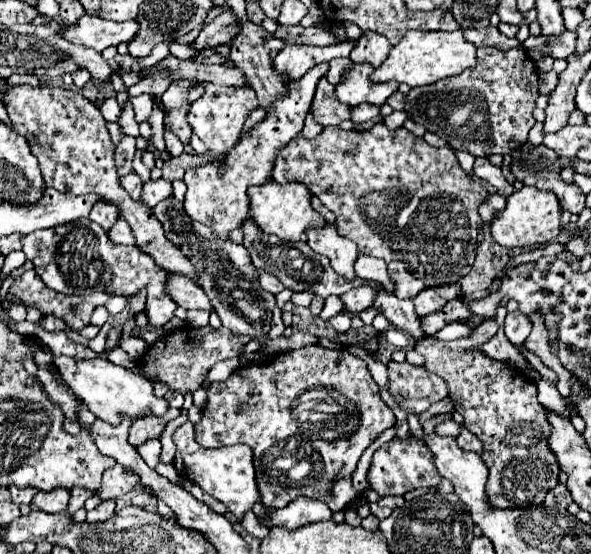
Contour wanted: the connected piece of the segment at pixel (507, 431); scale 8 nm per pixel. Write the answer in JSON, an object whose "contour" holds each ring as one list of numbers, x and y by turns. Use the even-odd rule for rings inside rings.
{"contour":[[493,318,483,320,469,338,441,342,431,336,421,338,417,342,415,352,425,358,425,368,439,374,449,386,449,398,453,408,465,418,465,426,475,432,483,442,483,462,489,468,487,496,495,508,529,508,543,504,543,498,551,488,559,484,561,466,557,466,557,458,553,458,553,450,549,450,549,422,545,422,545,406,537,400,537,386,533,380,525,378,523,372,507,362,497,362,485,356,479,346,491,340,497,332,497,322]]}

